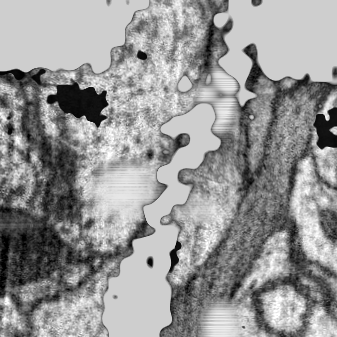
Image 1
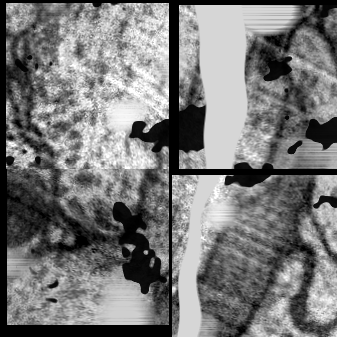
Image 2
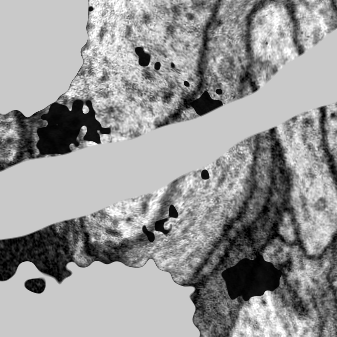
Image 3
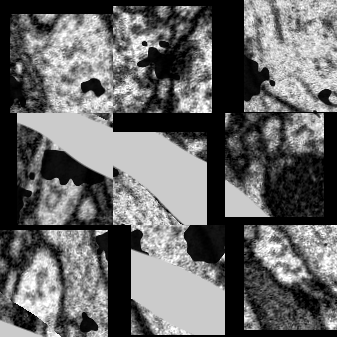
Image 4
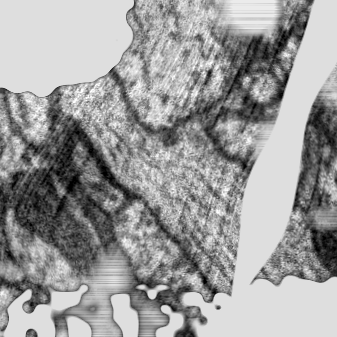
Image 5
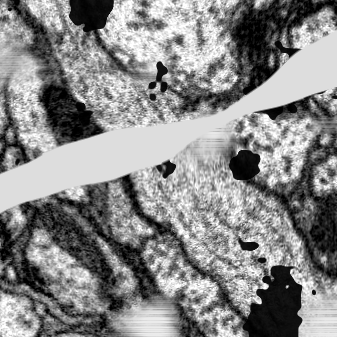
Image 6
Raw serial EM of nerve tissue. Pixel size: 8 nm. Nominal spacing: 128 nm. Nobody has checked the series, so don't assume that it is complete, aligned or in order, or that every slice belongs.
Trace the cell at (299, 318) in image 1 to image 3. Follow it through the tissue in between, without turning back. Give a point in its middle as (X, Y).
(285, 229)

